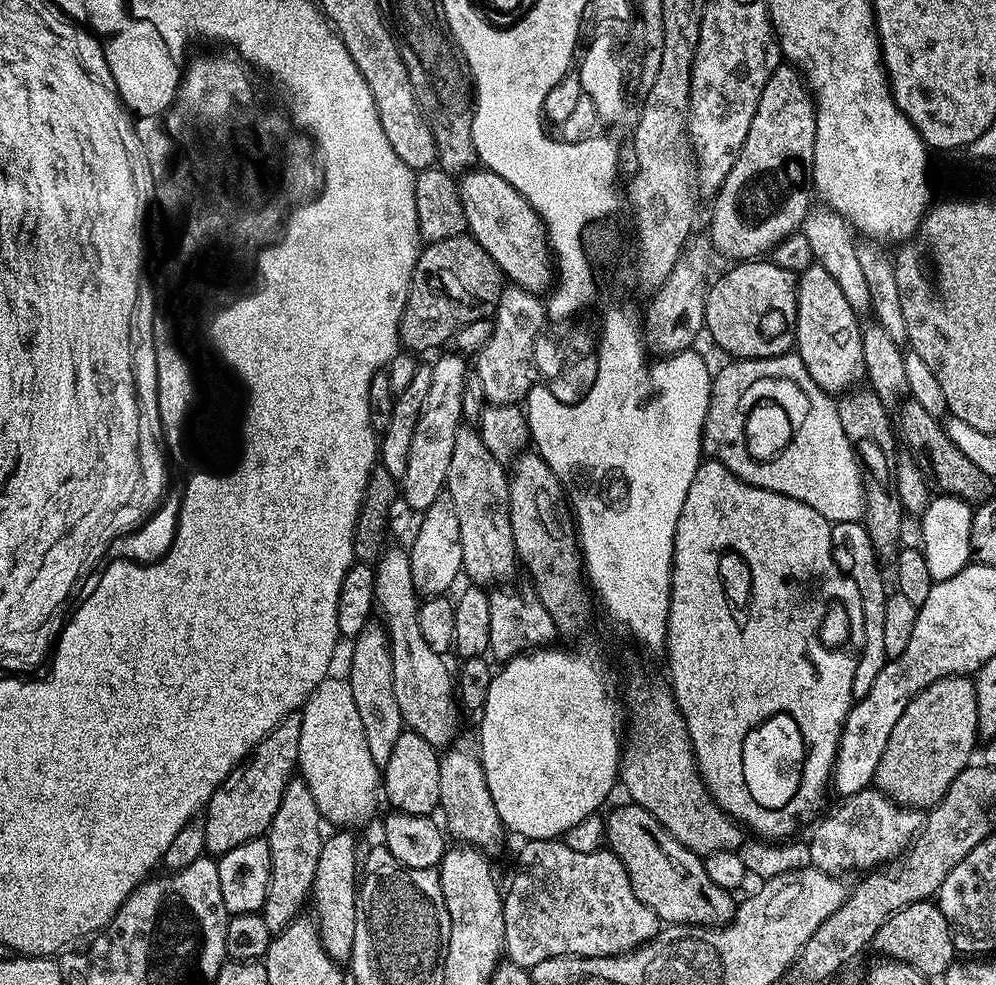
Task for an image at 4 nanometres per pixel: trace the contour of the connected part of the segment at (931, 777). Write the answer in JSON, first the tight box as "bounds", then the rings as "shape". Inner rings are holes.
{"bounds":[875,676,978,808],"shape":[[[947,676],[926,686],[906,706],[898,726],[890,730],[875,787],[901,808],[935,808],[962,769],[969,767],[978,741],[977,728],[976,685],[968,676]]]}

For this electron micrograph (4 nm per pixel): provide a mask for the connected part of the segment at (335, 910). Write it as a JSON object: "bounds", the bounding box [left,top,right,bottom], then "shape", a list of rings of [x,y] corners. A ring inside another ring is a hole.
{"bounds":[310,830,358,962],"shape":[[[336,830],[325,839],[318,854],[318,870],[310,893],[311,907],[316,907],[314,919],[322,946],[330,959],[348,962],[354,946],[354,922],[356,921],[356,893],[358,891],[358,860],[356,864],[356,840],[351,831]]]}

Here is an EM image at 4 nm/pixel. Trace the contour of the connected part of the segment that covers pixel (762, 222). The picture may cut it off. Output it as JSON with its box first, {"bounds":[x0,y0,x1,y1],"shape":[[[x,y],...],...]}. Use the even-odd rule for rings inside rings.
{"bounds":[712,62,816,262],"shape":[[[782,62],[774,70],[774,74],[770,74],[770,82],[766,82],[762,98],[758,98],[758,110],[754,110],[750,130],[746,130],[746,142],[742,142],[742,150],[730,174],[726,174],[724,185],[714,197],[716,205],[712,208],[713,246],[722,255],[729,256],[729,261],[743,262],[771,253],[789,235],[799,233],[810,207],[804,183],[808,180],[808,167],[811,169],[815,163],[816,105],[800,69]]]}

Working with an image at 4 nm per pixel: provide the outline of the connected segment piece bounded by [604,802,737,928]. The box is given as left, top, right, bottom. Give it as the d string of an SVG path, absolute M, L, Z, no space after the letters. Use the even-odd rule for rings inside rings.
M624 802L621 808L607 813L604 822L604 838L607 847L626 866L630 886L634 894L665 925L699 924L702 928L723 926L735 917L737 901L732 900L733 893L726 888L714 886L710 874L706 874L703 859L695 852L678 842L642 806Z

